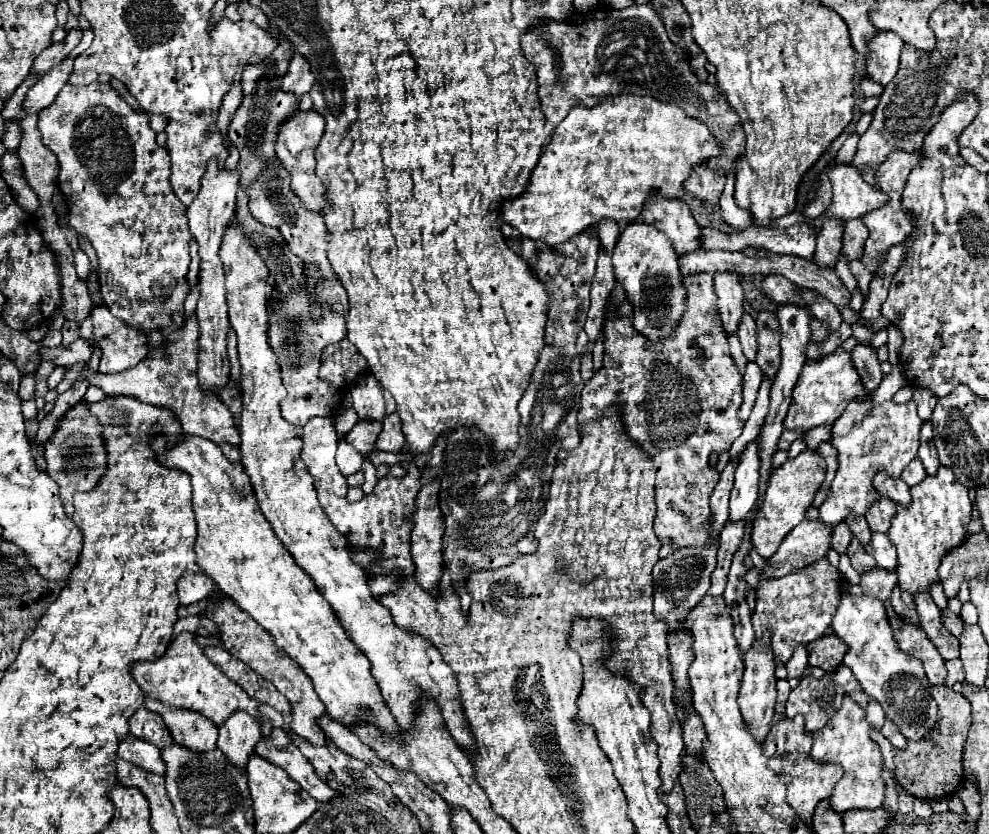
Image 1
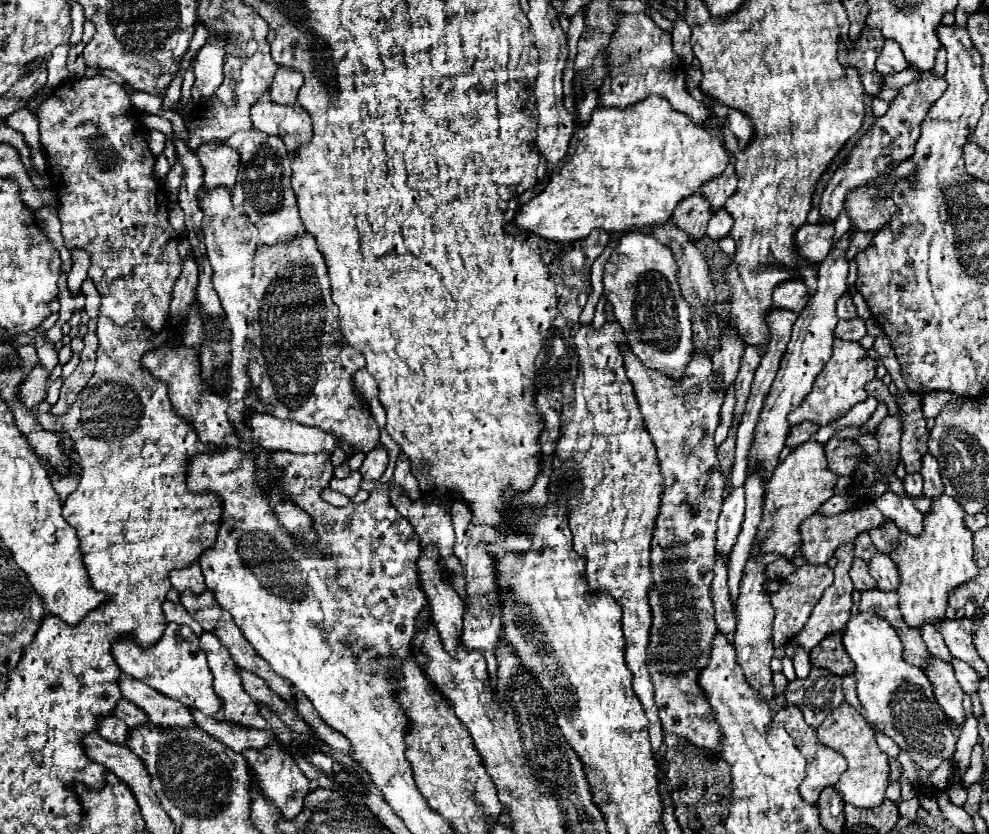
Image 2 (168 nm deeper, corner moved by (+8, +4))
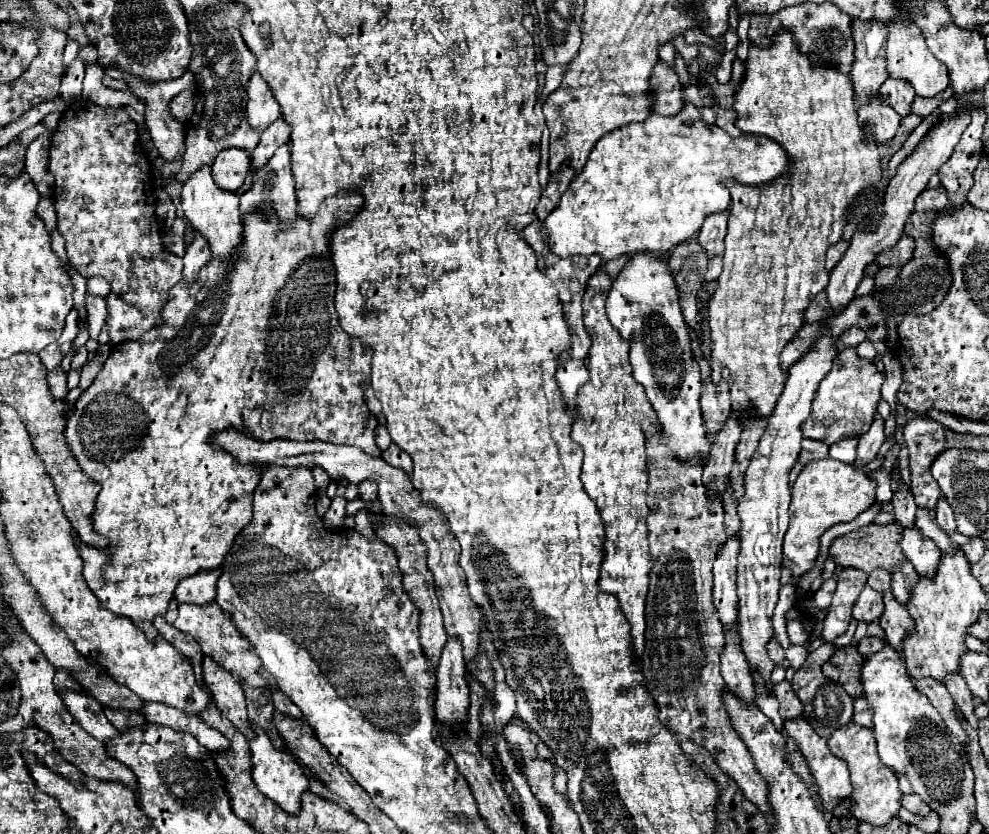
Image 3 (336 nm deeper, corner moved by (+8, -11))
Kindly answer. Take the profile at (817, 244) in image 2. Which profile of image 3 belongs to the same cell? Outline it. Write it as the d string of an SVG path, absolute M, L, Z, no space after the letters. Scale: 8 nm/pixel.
M840 241L840 243L836 243L834 247L828 249L828 253L826 253L826 271L832 271L836 267L836 263L844 257L848 245L850 245L850 241Z

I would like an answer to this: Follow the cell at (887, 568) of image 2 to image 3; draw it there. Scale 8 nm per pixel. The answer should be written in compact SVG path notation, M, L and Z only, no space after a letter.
M890 591L884 595L884 605L886 605L886 611L880 619L880 627L886 633L886 643L900 653L902 641L906 639L906 635L910 635L914 631L914 623L910 619L910 613L906 611L906 607L902 607Z

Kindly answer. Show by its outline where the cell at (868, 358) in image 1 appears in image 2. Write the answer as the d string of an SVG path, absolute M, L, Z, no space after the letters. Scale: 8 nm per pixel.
M878 378L870 380L870 382L866 384L866 392L868 392L870 396L874 396L878 402L884 402L884 404L888 406L888 412L894 412L894 408L898 408L898 402L892 398L890 390L886 388L886 384L884 384L882 380L878 380Z

